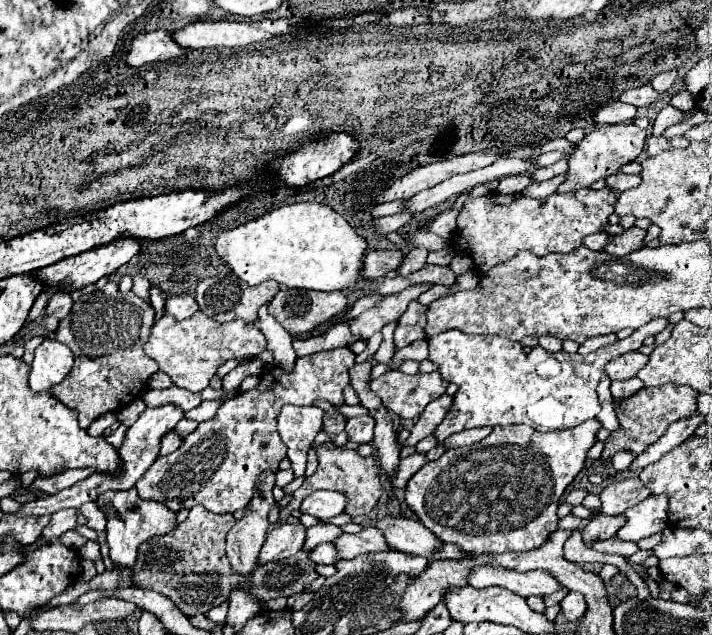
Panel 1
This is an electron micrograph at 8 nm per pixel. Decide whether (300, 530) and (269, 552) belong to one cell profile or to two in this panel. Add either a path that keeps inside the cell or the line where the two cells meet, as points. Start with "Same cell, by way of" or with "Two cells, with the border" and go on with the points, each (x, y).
Same cell, by way of (289, 545), (278, 548)

